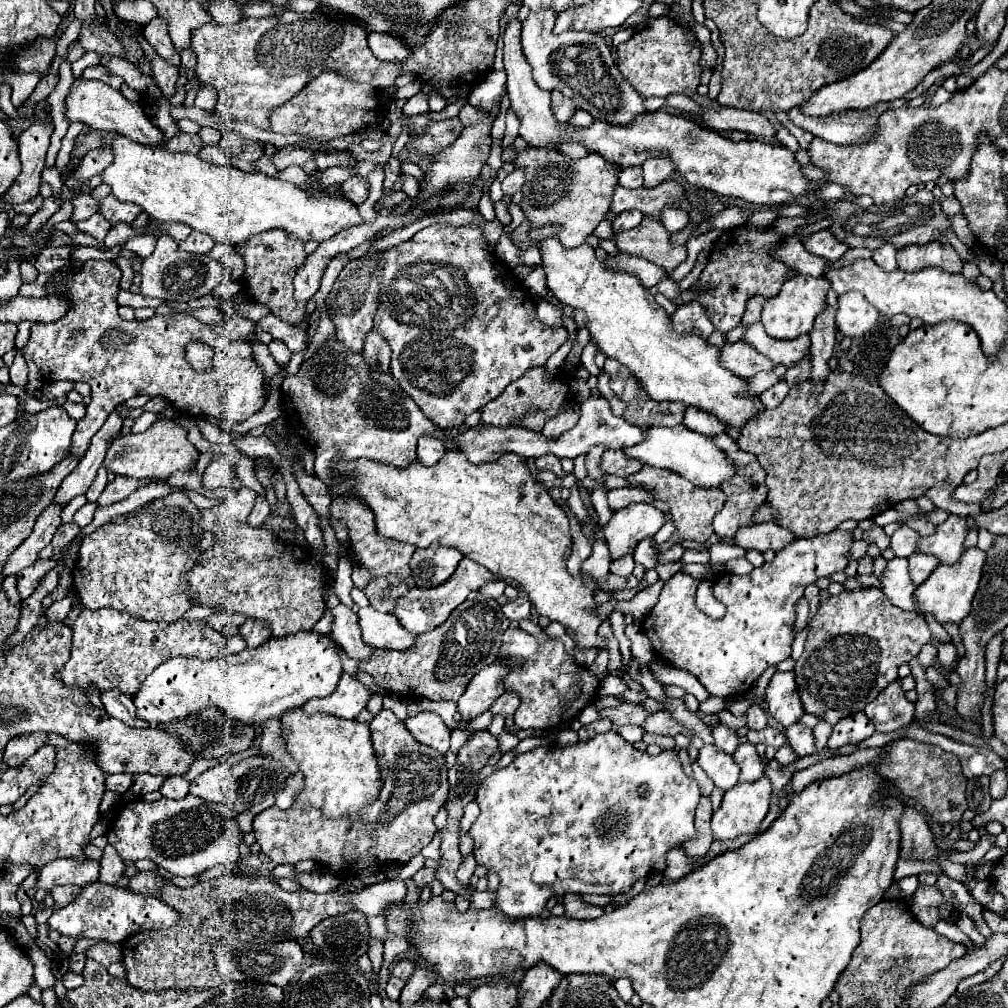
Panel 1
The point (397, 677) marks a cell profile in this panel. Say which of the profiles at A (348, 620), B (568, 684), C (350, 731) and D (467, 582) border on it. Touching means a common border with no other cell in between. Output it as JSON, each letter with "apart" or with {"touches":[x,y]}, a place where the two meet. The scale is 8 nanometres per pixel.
{"A":{"touches":[370,658]},"B":{"touches":[501,642]},"C":"apart","D":{"touches":[445,619]}}

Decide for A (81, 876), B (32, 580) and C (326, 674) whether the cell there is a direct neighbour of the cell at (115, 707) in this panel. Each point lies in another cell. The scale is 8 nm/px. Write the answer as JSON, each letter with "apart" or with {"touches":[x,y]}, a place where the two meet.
{"A":"apart","B":"apart","C":{"touches":[137,713]}}

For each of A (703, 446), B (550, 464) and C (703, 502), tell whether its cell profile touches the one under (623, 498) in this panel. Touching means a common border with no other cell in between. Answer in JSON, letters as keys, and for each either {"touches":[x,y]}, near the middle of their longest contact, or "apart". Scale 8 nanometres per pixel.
{"A":"apart","B":"apart","C":{"touches":[646,489]}}

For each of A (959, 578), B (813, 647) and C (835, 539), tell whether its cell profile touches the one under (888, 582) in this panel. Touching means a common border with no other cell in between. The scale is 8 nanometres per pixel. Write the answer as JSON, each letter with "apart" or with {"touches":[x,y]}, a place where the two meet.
{"A":{"touches":[915,599]},"B":{"touches":[895,605]},"C":"apart"}

